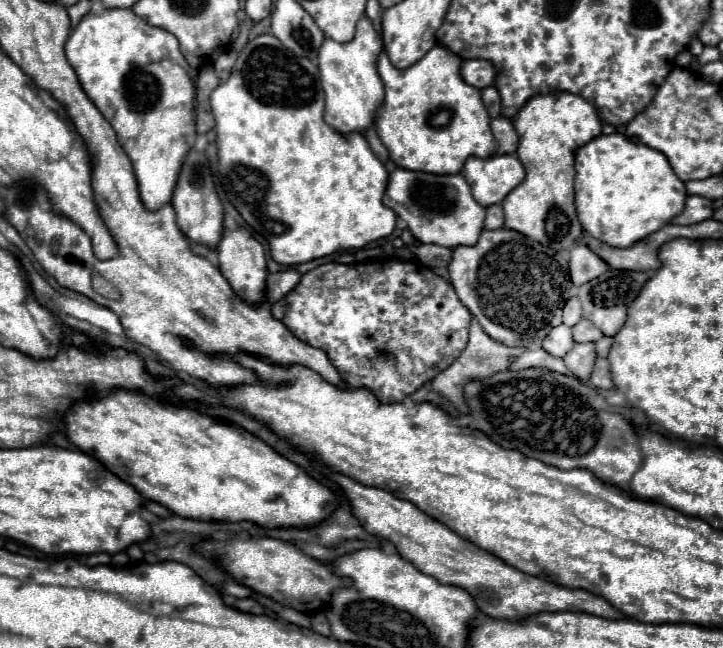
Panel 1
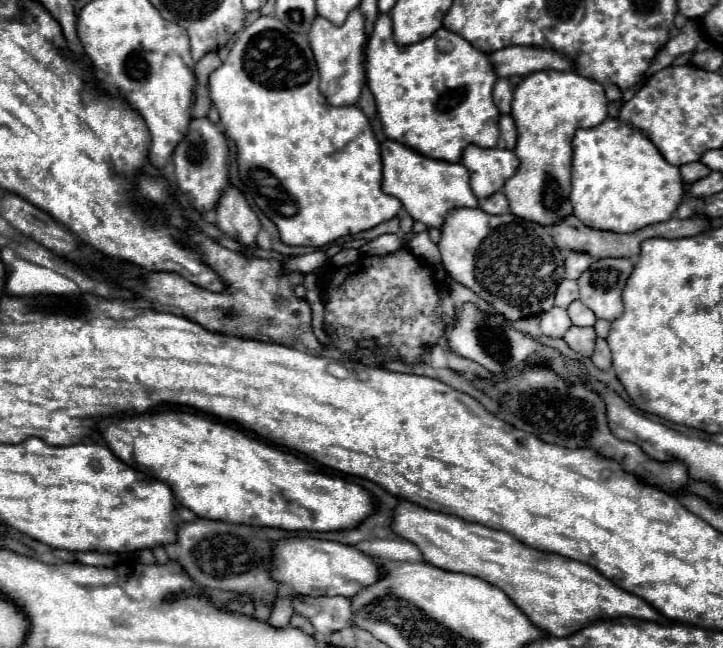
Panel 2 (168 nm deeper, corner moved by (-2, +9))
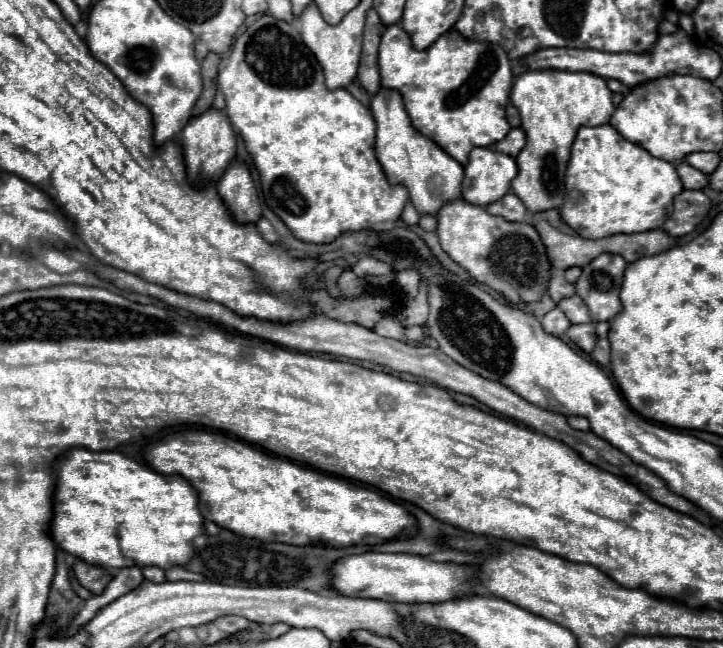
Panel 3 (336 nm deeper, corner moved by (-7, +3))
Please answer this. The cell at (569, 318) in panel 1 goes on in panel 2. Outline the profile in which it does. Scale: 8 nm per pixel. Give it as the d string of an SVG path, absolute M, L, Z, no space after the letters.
M565 280L561 282L561 286L557 286L557 294L555 294L555 306L559 308L567 308L573 300L579 298L579 290L577 290L577 282L575 280Z

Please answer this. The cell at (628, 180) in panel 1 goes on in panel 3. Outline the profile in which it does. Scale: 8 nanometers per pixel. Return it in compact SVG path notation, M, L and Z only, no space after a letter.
M610 124L594 128L582 126L572 146L572 158L566 170L566 196L560 214L562 220L572 226L582 238L606 238L614 234L648 232L654 228L662 228L662 224L670 216L674 198L682 190L684 188L674 164L650 156L650 152L620 136L620 132Z

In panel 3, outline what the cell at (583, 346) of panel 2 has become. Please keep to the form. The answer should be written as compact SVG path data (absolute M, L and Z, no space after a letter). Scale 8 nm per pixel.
M576 324L576 326L570 326L566 336L570 338L570 342L574 342L580 350L584 350L586 354L590 354L594 350L594 344L596 344L596 332L594 332L594 324Z

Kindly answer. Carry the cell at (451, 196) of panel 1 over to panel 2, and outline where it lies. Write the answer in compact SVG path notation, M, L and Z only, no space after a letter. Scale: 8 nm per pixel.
M385 140L381 144L381 162L383 162L383 190L389 196L395 196L403 202L403 208L413 220L423 222L429 228L441 228L445 214L451 208L477 206L477 198L469 186L469 172L459 162L445 162L427 158L413 148L399 144L395 140Z

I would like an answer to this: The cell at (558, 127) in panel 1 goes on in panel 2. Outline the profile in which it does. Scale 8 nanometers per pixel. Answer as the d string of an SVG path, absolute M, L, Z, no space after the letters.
M539 70L527 74L513 92L511 116L519 138L515 154L521 160L519 170L503 192L511 212L537 224L555 224L573 212L569 202L571 190L571 138L579 128L593 128L607 118L607 98L603 86L579 72Z

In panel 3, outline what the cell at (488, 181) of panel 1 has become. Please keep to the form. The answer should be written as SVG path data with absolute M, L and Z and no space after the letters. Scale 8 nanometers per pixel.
M474 148L470 152L470 162L464 168L462 196L470 204L488 206L510 190L510 182L516 174L518 164L512 156L490 148Z

